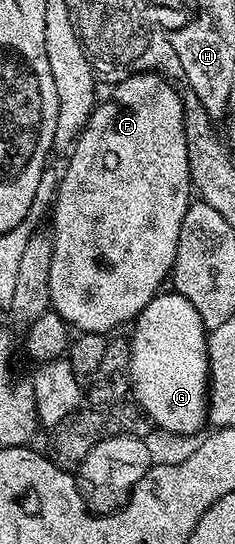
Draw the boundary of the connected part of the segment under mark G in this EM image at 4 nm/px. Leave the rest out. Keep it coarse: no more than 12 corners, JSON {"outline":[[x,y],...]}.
{"outline":[[160,293],[134,320],[131,390],[156,428],[208,422],[208,328]]}

